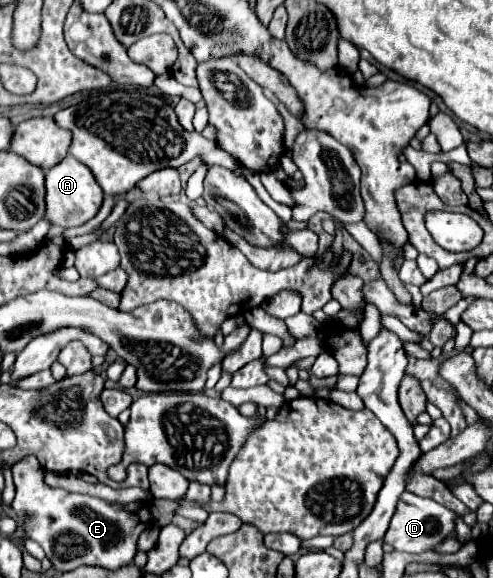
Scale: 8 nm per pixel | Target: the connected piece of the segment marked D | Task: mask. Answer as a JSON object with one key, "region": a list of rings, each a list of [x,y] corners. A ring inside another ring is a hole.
{"region":[[[403,491],[403,495],[397,501],[395,515],[391,519],[391,525],[385,533],[385,541],[391,543],[397,551],[407,551],[407,553],[425,553],[431,551],[439,541],[455,533],[455,513],[449,511],[447,507],[425,499],[417,497],[409,491]]]}

